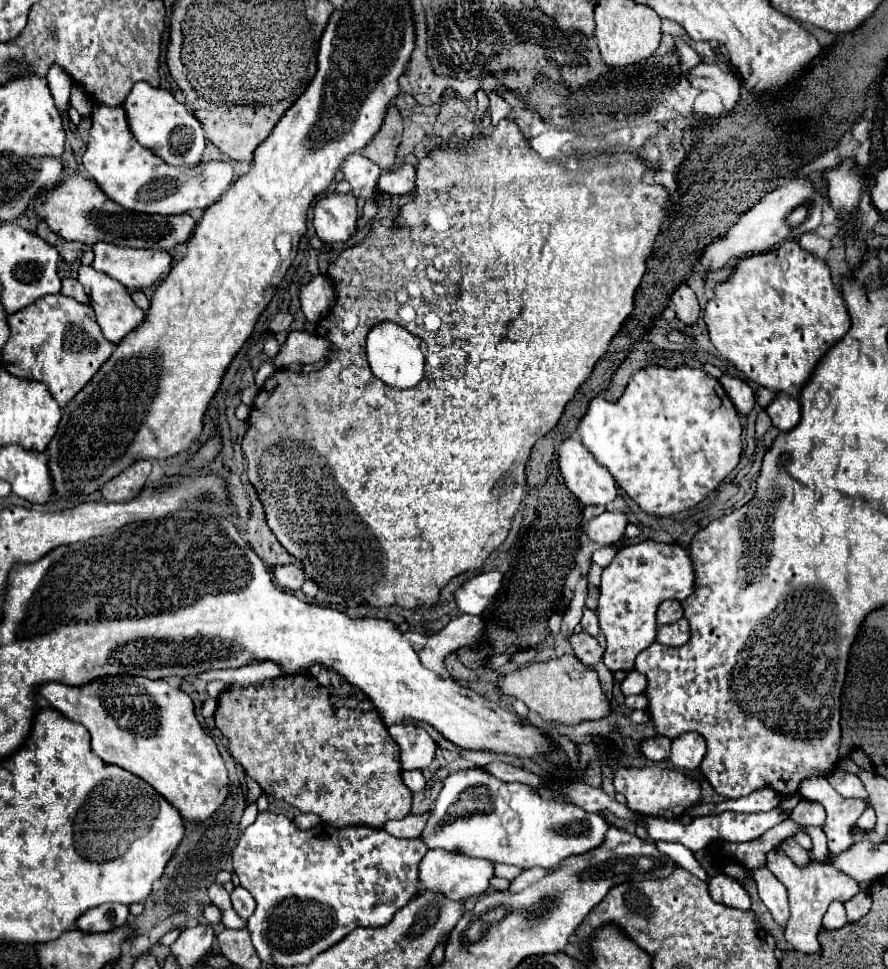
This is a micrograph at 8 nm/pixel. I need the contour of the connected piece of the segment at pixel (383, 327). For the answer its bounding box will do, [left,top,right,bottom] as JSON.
[365,321,425,389]

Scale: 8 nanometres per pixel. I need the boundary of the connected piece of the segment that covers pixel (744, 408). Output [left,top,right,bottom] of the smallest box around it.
[719,375,755,415]

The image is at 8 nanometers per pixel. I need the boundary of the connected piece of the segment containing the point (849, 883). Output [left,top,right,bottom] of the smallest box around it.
[767,847,861,953]

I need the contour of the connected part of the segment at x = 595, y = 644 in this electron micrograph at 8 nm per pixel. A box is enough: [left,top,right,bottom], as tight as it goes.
[569,633,603,667]

